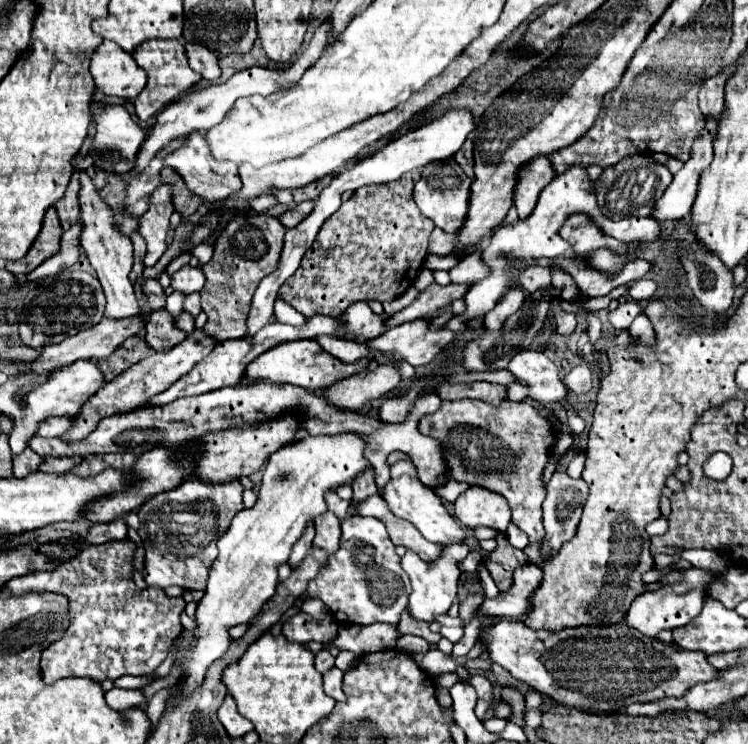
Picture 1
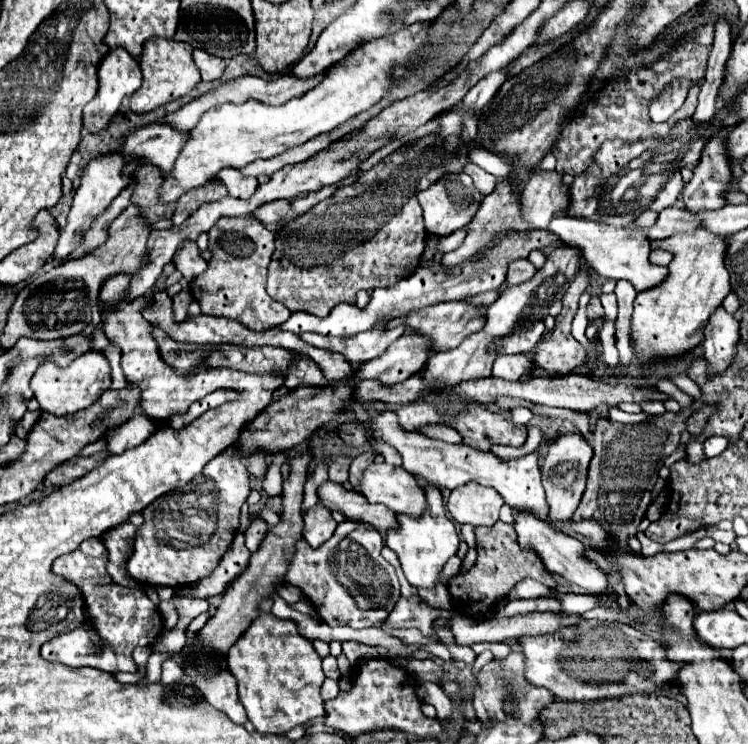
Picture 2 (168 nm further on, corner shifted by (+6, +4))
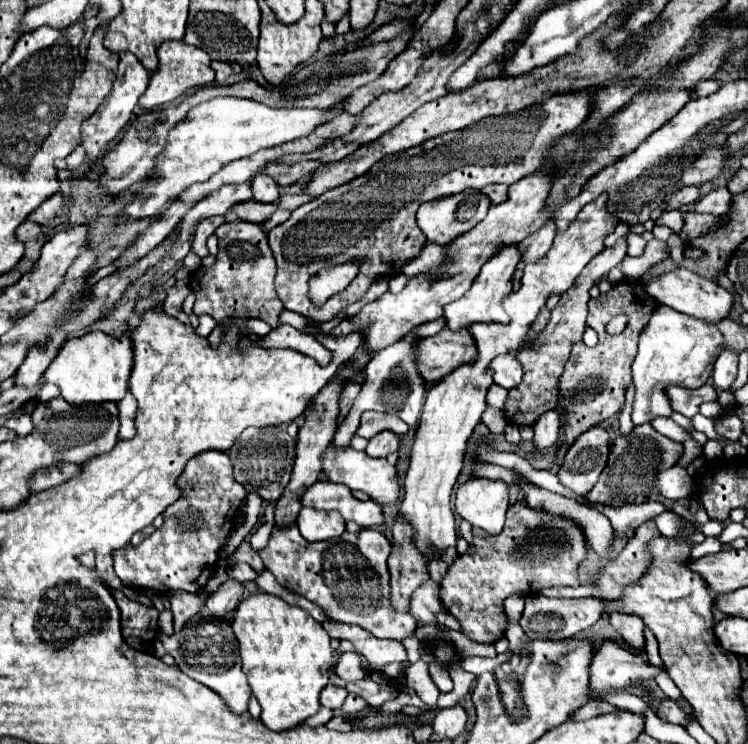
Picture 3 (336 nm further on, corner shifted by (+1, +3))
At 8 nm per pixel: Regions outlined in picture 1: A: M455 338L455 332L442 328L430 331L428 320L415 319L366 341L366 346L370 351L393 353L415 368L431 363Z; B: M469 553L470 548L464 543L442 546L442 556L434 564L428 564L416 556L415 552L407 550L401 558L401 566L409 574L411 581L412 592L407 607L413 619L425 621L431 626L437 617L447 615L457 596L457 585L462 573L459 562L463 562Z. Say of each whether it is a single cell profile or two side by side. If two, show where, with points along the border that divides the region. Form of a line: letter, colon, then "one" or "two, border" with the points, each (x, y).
A: one
B: one

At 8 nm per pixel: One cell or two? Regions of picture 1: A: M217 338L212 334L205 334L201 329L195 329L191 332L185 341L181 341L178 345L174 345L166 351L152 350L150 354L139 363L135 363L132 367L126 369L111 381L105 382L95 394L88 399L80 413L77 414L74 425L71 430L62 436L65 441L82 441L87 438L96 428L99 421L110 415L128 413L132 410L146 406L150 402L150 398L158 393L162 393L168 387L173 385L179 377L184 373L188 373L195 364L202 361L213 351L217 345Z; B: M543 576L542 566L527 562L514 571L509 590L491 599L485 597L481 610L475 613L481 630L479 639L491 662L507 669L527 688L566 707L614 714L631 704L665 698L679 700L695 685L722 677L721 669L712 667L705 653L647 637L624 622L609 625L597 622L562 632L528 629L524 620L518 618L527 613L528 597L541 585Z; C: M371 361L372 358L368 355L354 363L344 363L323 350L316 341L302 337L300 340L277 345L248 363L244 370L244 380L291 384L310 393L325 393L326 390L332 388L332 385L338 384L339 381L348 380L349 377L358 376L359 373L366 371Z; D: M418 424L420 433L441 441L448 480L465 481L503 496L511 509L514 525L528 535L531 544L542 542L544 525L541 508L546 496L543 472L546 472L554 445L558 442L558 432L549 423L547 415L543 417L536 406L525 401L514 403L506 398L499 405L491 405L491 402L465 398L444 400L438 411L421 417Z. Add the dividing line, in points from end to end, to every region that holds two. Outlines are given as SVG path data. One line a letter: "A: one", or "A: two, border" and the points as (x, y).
A: one
B: two, border (480, 610), (484, 610), (494, 616), (517, 619)
C: one
D: one

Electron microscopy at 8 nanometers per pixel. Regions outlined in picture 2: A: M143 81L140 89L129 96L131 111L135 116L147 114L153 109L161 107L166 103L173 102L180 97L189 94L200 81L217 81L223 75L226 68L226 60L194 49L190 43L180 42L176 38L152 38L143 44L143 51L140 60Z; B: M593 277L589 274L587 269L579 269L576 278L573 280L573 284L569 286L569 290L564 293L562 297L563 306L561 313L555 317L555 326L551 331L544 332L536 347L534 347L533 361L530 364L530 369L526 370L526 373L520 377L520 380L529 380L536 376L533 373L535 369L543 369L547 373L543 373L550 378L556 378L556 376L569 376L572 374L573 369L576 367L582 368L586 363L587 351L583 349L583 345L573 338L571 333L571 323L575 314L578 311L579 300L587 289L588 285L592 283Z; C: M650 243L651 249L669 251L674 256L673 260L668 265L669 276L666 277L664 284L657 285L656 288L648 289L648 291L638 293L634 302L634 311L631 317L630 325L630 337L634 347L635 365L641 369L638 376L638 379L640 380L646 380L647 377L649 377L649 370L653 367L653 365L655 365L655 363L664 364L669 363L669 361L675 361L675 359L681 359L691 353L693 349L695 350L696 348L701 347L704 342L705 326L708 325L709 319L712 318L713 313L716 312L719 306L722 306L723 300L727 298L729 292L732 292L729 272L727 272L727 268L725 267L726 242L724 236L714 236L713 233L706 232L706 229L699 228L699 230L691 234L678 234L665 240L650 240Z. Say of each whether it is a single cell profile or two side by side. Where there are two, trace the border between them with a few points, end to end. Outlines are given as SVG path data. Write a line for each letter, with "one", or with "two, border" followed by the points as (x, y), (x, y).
A: two, border (194, 49), (192, 59), (202, 79)
B: one
C: one

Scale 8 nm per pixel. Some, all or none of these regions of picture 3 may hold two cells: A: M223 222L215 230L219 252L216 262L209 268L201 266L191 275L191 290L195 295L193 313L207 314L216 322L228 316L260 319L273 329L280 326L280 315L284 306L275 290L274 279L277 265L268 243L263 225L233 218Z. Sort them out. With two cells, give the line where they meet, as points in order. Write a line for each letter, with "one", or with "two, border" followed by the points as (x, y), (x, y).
A: one

